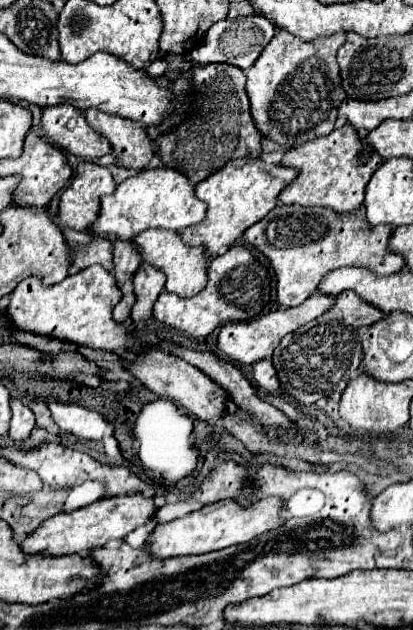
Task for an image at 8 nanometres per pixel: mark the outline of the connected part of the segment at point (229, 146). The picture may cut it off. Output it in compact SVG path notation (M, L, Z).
M167 54L165 60L165 78L177 80L181 74L189 74L189 100L193 106L177 128L155 138L163 166L181 172L193 184L199 184L235 158L247 158L251 154L261 156L261 134L253 126L249 114L243 70L229 64L193 64L187 60L187 54Z

